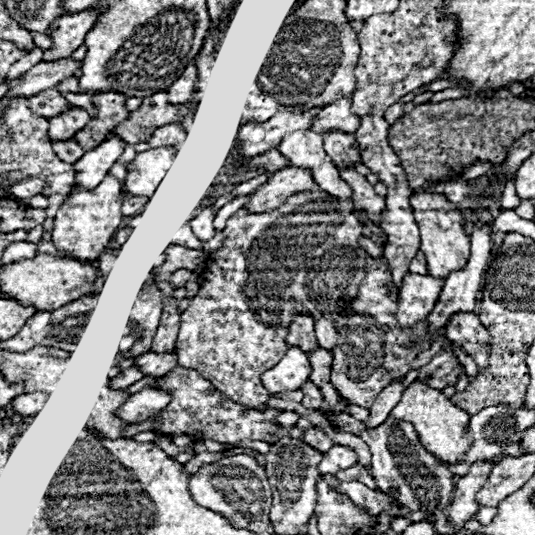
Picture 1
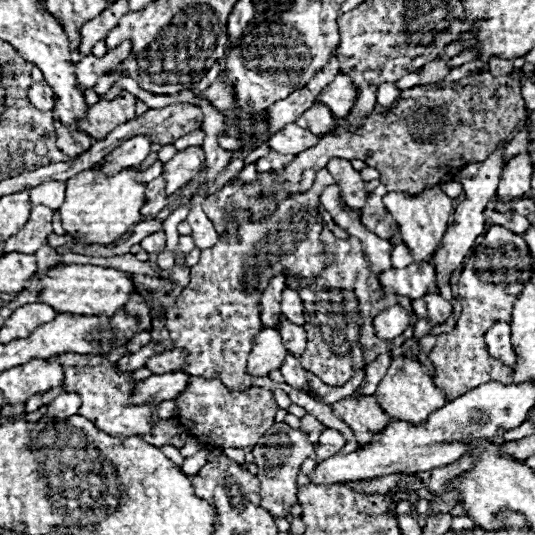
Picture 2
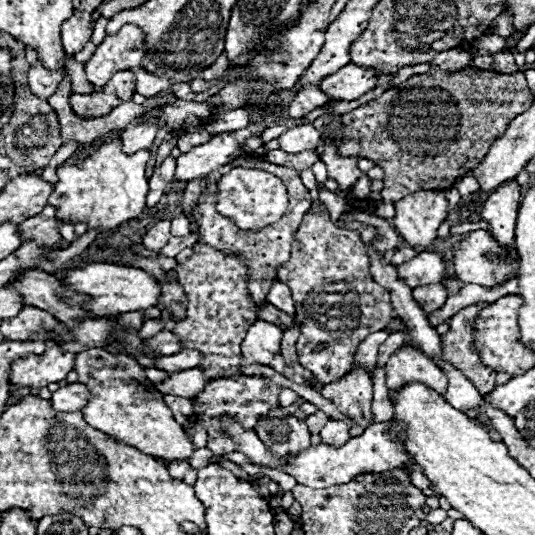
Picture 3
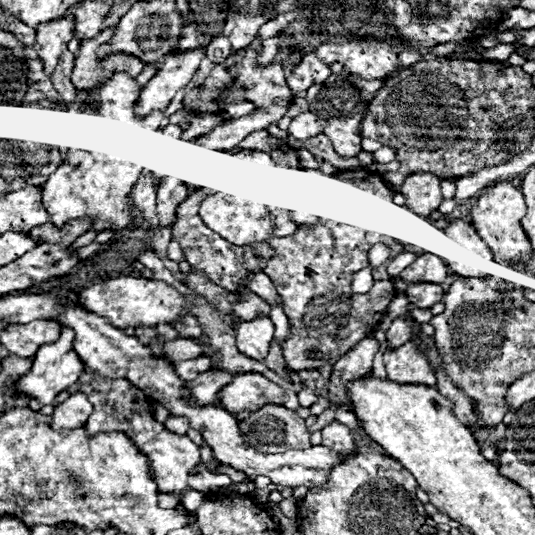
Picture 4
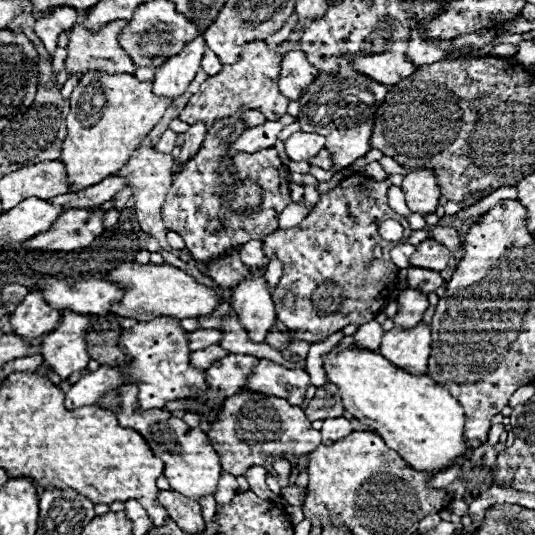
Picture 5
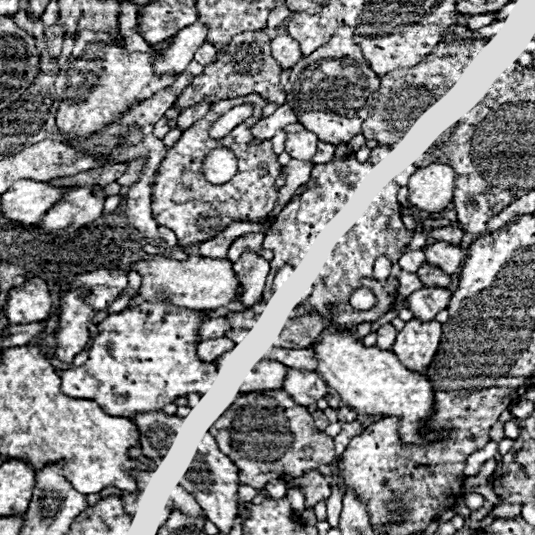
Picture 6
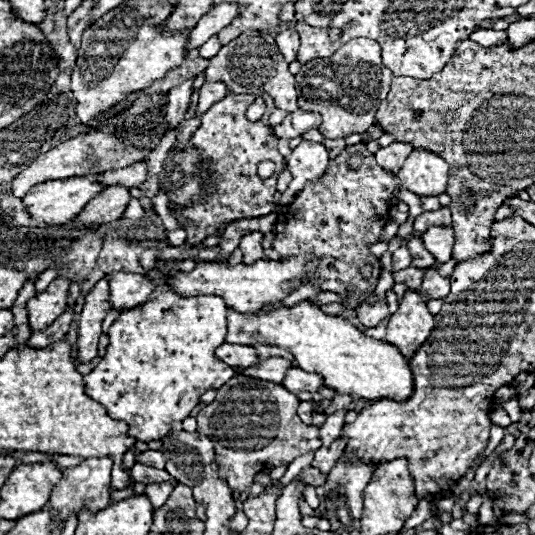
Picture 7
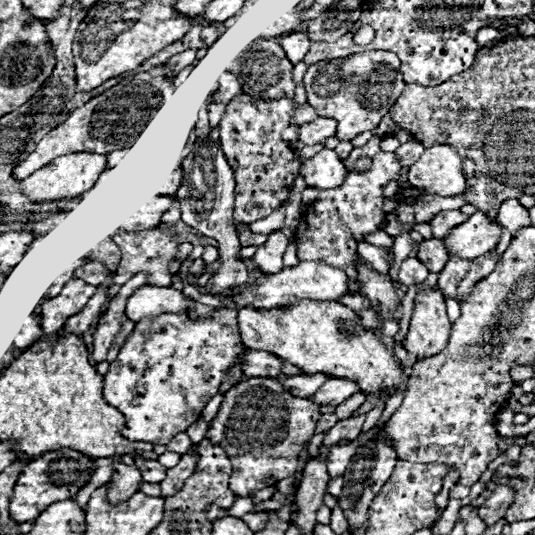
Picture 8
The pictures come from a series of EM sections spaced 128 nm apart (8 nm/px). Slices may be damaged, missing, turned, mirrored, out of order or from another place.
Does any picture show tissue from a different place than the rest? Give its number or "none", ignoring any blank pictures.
none

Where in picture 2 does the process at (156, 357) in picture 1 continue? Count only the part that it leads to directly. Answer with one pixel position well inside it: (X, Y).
(172, 360)

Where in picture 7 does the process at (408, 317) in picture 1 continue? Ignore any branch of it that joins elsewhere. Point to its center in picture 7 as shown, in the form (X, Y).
(440, 242)

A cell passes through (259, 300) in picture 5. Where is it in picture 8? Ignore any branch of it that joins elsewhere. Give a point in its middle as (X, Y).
(269, 259)

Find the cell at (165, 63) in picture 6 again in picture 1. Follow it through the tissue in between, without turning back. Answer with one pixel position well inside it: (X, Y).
(92, 168)

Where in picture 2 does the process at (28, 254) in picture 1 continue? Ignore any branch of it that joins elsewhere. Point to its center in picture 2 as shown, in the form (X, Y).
(4, 279)

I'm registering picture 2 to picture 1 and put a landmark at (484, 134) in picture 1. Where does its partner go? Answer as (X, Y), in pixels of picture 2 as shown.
(469, 127)

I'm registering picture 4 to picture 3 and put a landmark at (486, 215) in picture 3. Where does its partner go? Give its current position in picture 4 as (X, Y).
(488, 206)

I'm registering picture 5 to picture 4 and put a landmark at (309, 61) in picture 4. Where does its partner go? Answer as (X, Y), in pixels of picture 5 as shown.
(305, 76)

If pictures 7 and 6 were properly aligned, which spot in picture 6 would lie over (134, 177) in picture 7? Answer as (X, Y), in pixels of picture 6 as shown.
(124, 170)

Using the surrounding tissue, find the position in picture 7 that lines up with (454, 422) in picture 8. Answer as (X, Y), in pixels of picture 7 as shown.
(441, 413)

